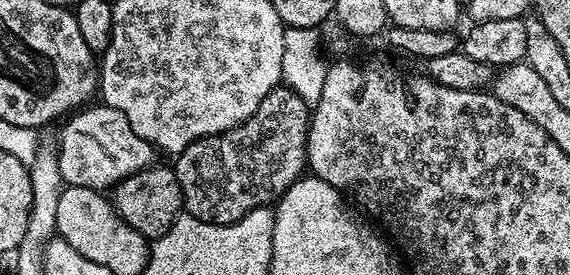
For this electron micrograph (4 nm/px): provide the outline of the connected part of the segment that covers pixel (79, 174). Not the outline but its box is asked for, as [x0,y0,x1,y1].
[55,103,155,191]

